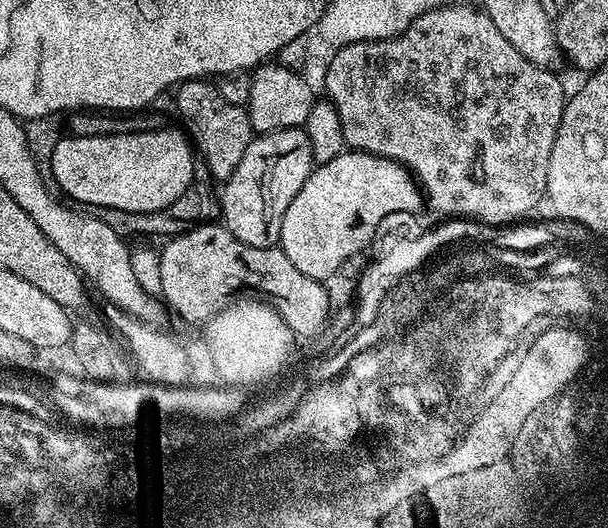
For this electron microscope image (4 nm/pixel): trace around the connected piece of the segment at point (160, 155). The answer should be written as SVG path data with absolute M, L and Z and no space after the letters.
M132 132L110 137L78 137L69 134L52 151L52 175L77 204L122 209L130 213L154 213L178 201L192 186L197 160L185 132Z

